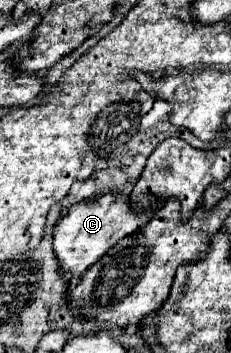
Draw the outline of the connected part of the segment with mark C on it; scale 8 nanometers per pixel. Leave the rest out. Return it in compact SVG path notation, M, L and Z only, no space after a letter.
M102 194L96 202L74 204L68 216L60 218L54 226L54 254L58 262L58 274L72 278L84 276L86 270L108 252L118 240L132 234L148 222L148 216L142 210L132 210L128 198L116 200L114 194Z

